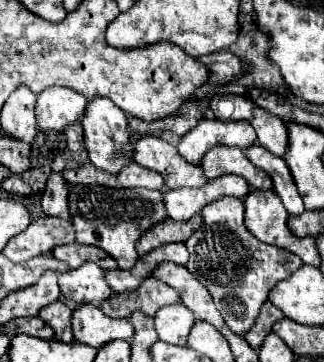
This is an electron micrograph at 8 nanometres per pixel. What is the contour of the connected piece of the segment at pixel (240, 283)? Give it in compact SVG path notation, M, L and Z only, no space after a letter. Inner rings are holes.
M236 197L218 199L216 203L204 207L202 217L204 217L202 227L184 243L190 251L188 271L192 271L192 275L196 275L196 279L208 289L208 293L212 295L212 299L216 303L216 309L222 313L230 331L234 331L236 335L246 335L250 331L250 327L256 323L256 315L260 315L260 307L268 299L268 293L272 291L272 287L276 283L288 279L288 275L296 273L302 267L302 259L286 249L258 241L244 225L242 199L236 199Z

